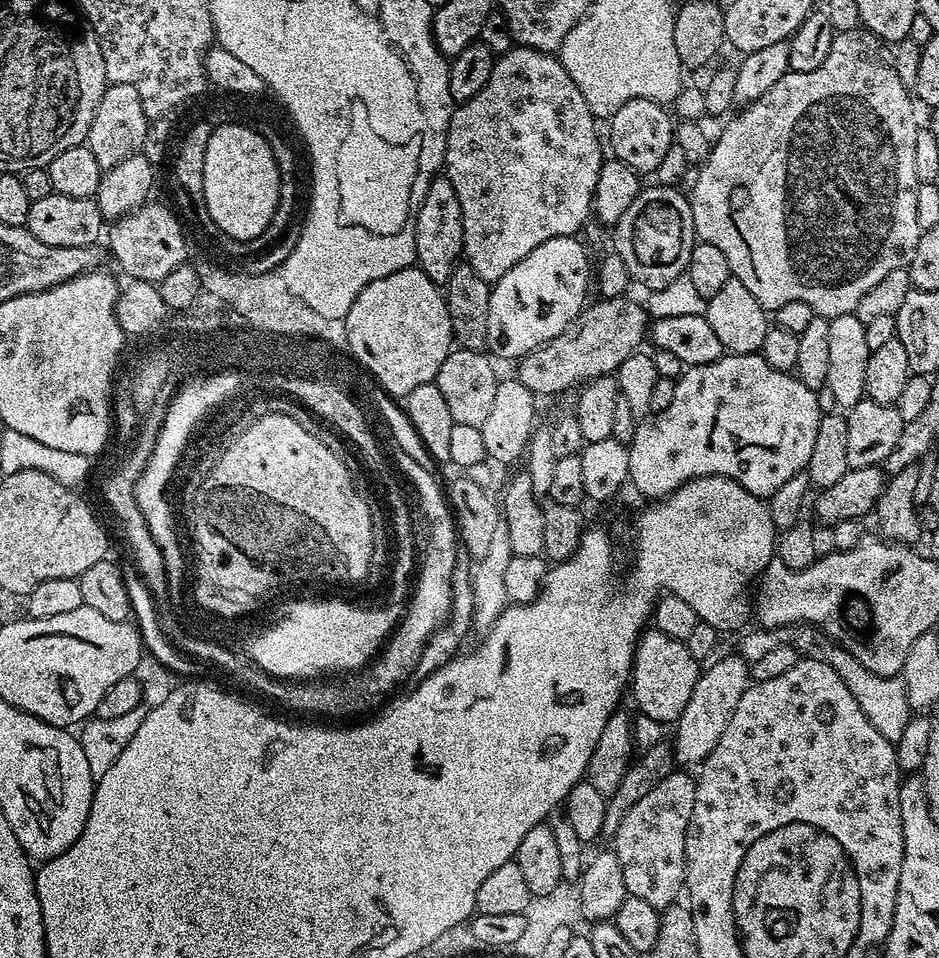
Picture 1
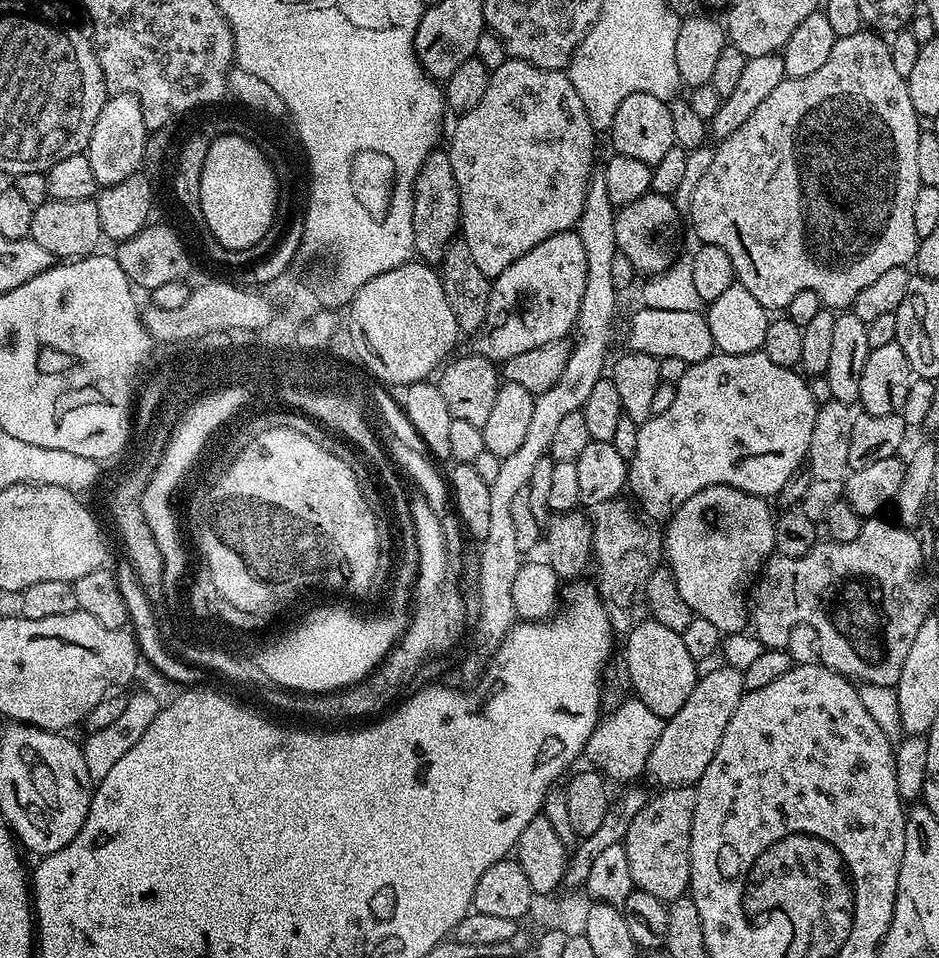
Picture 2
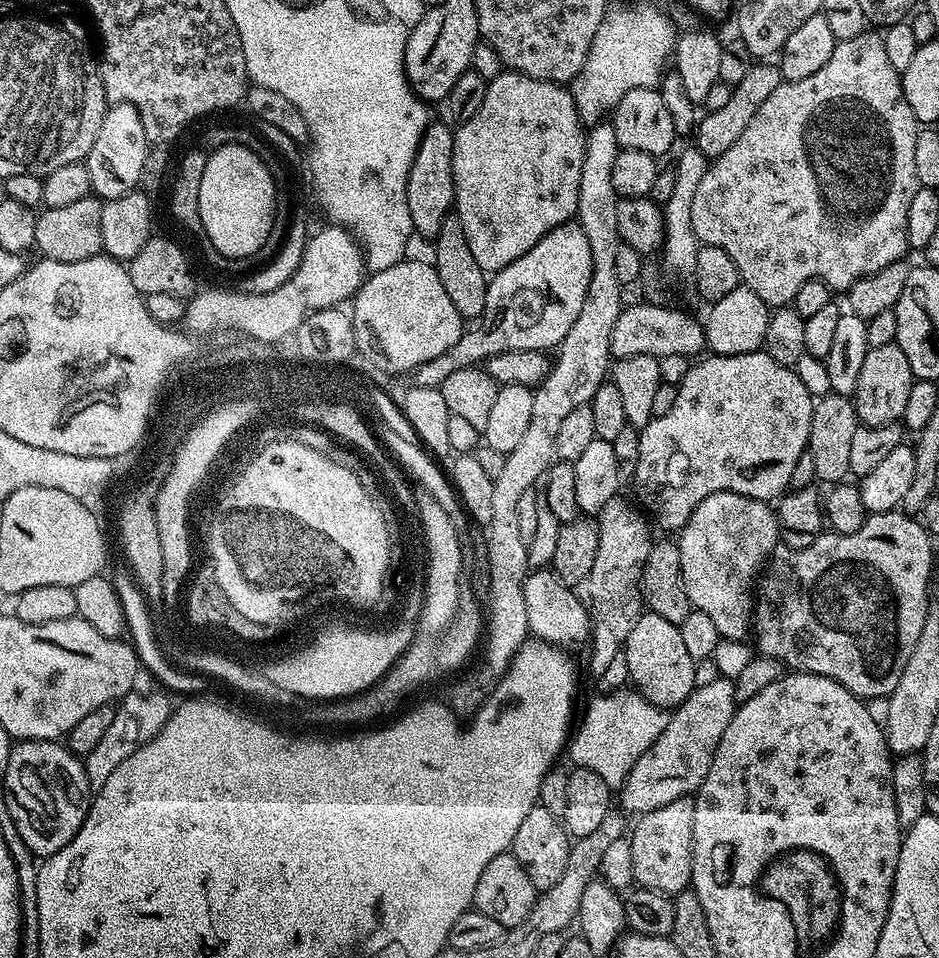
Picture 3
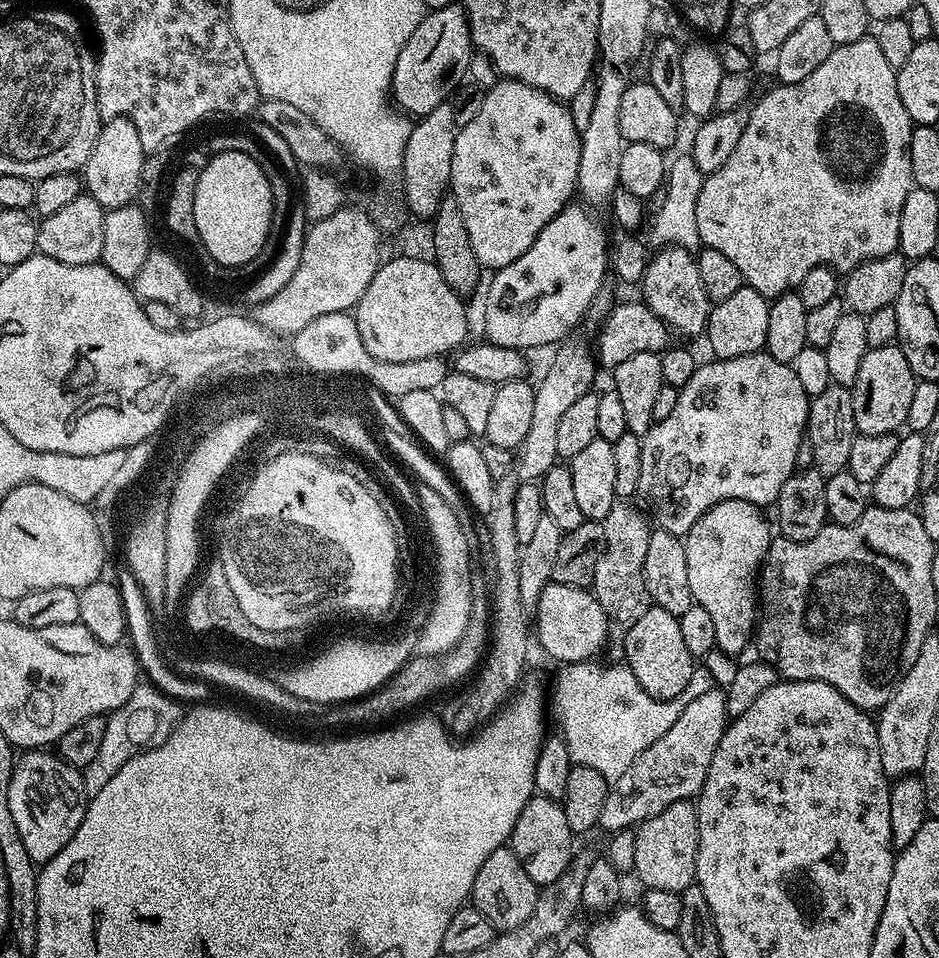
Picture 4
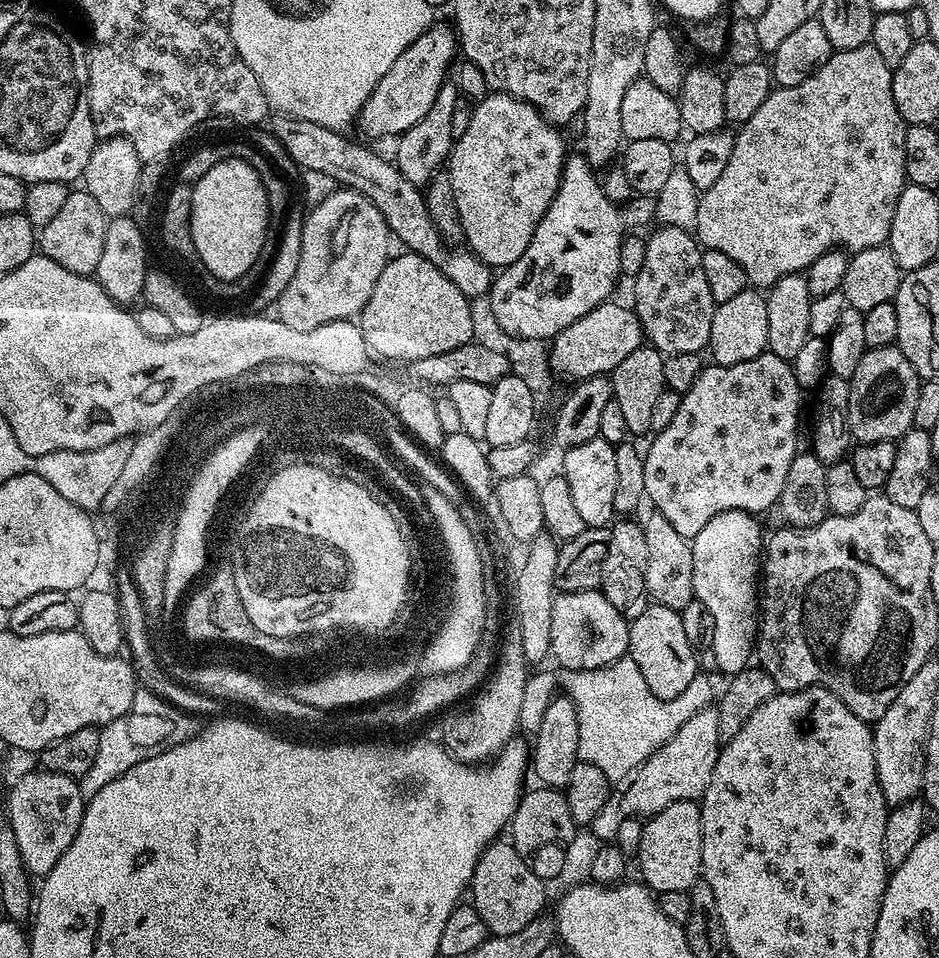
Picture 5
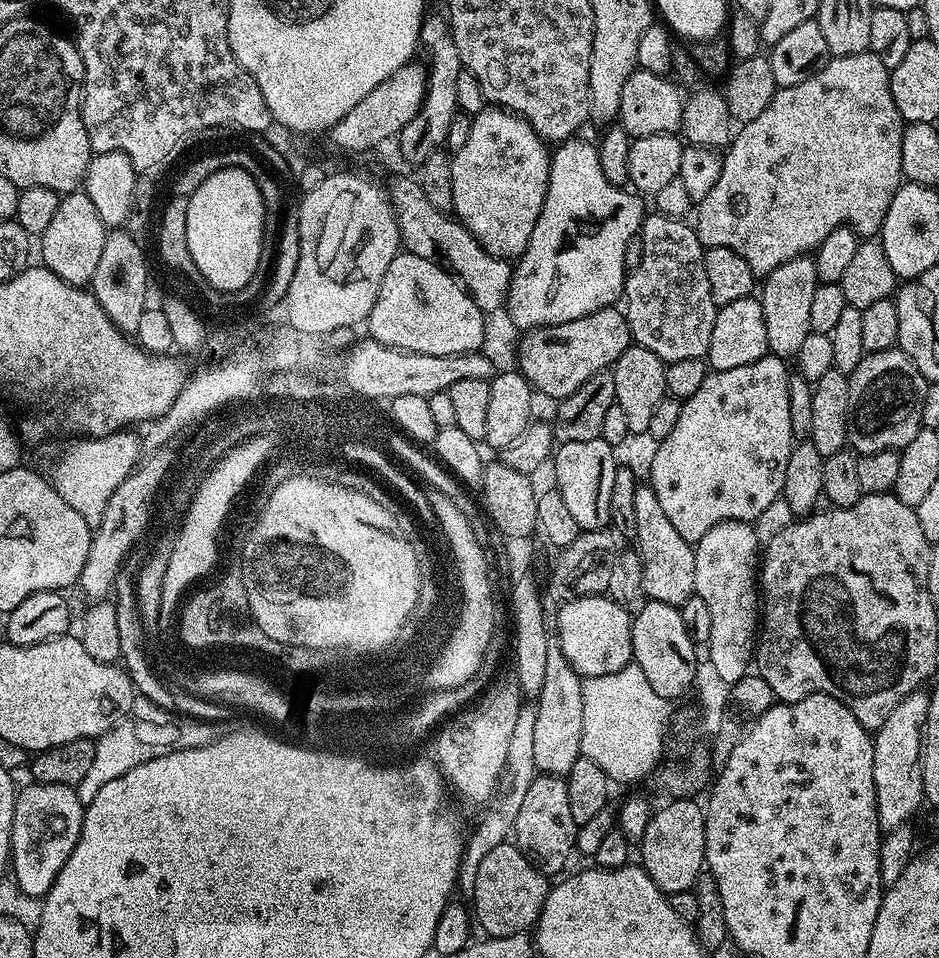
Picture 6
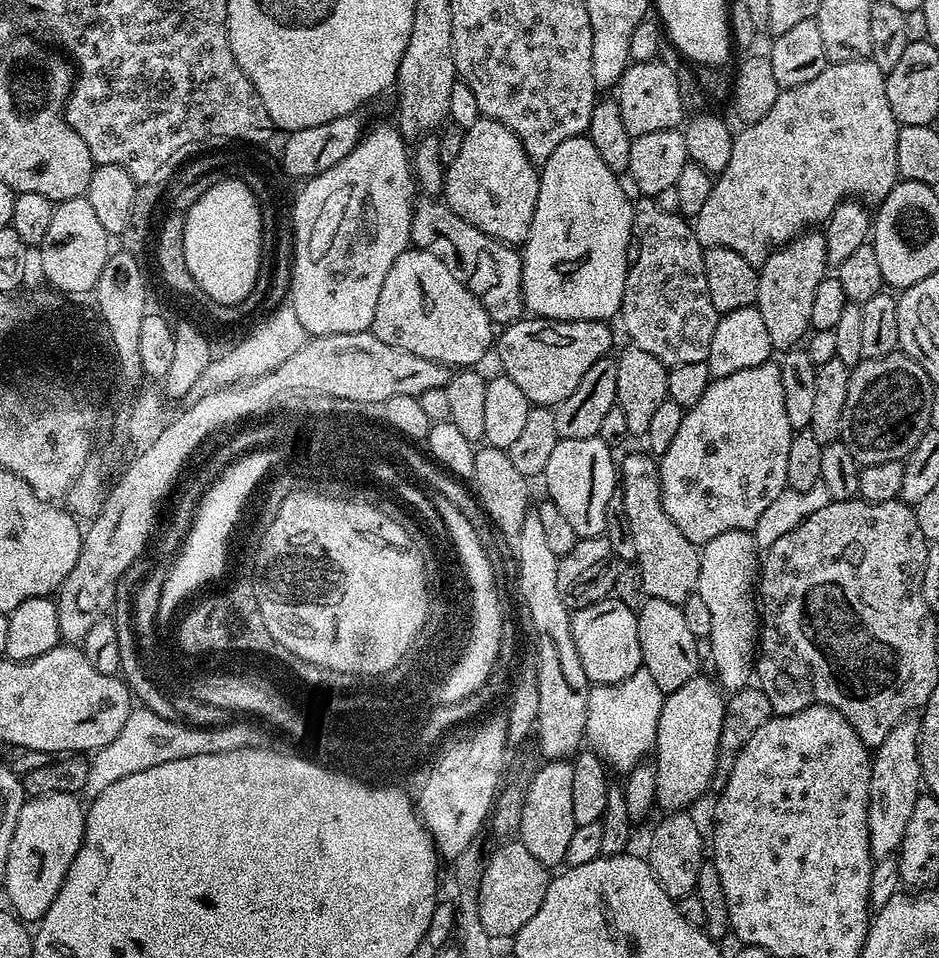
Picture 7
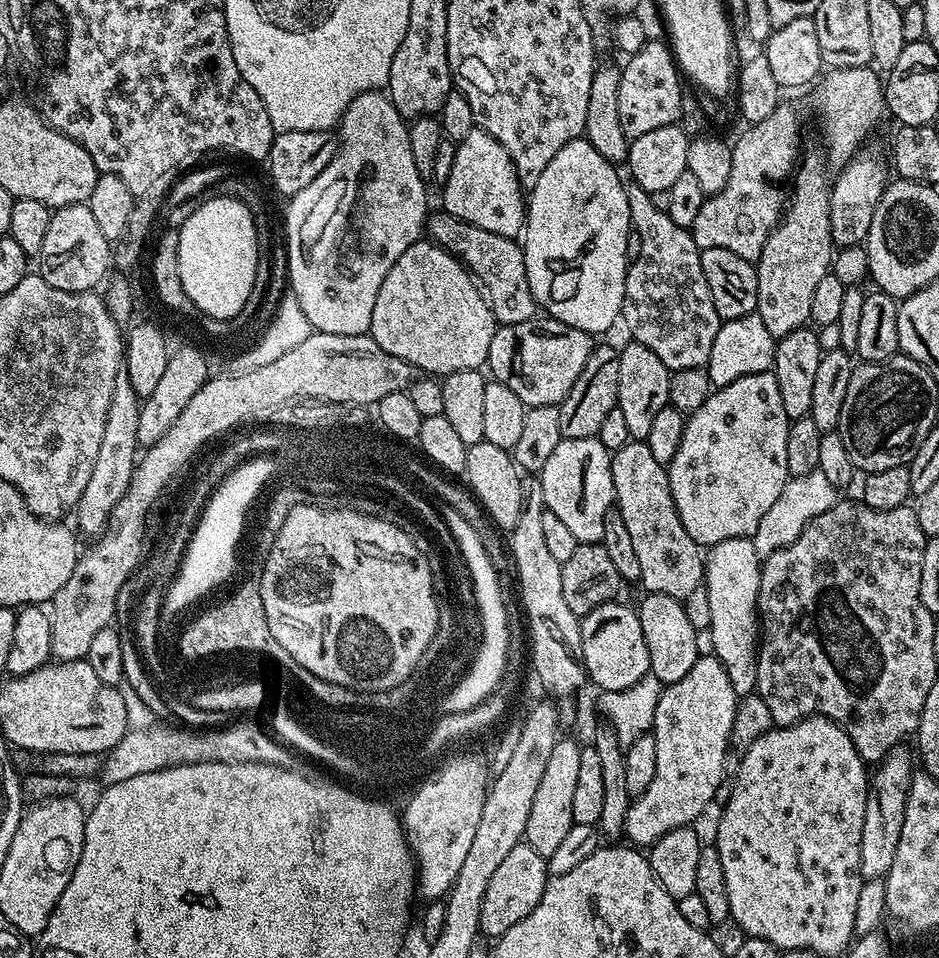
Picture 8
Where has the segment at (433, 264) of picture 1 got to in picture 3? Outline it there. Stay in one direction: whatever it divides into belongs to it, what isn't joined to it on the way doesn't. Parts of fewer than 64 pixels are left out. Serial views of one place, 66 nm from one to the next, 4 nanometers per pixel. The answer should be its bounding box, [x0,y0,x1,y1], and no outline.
[406,123,456,238]

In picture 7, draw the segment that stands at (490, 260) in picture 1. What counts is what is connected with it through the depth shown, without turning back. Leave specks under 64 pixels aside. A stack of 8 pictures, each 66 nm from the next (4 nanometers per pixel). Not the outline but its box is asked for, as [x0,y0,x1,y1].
[442,118,540,246]

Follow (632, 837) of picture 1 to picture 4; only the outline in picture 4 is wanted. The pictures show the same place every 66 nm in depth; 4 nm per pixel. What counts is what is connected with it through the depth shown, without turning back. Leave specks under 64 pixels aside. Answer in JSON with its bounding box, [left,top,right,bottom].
[634,800,698,892]

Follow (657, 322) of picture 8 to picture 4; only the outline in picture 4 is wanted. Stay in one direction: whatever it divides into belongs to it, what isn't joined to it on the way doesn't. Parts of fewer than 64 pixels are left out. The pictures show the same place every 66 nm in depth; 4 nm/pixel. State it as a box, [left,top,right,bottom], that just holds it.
[640,245,711,336]

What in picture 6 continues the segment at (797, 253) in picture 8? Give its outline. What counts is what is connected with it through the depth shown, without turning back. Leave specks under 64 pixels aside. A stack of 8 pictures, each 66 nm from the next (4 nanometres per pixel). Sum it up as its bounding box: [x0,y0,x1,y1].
[758,255,817,358]

